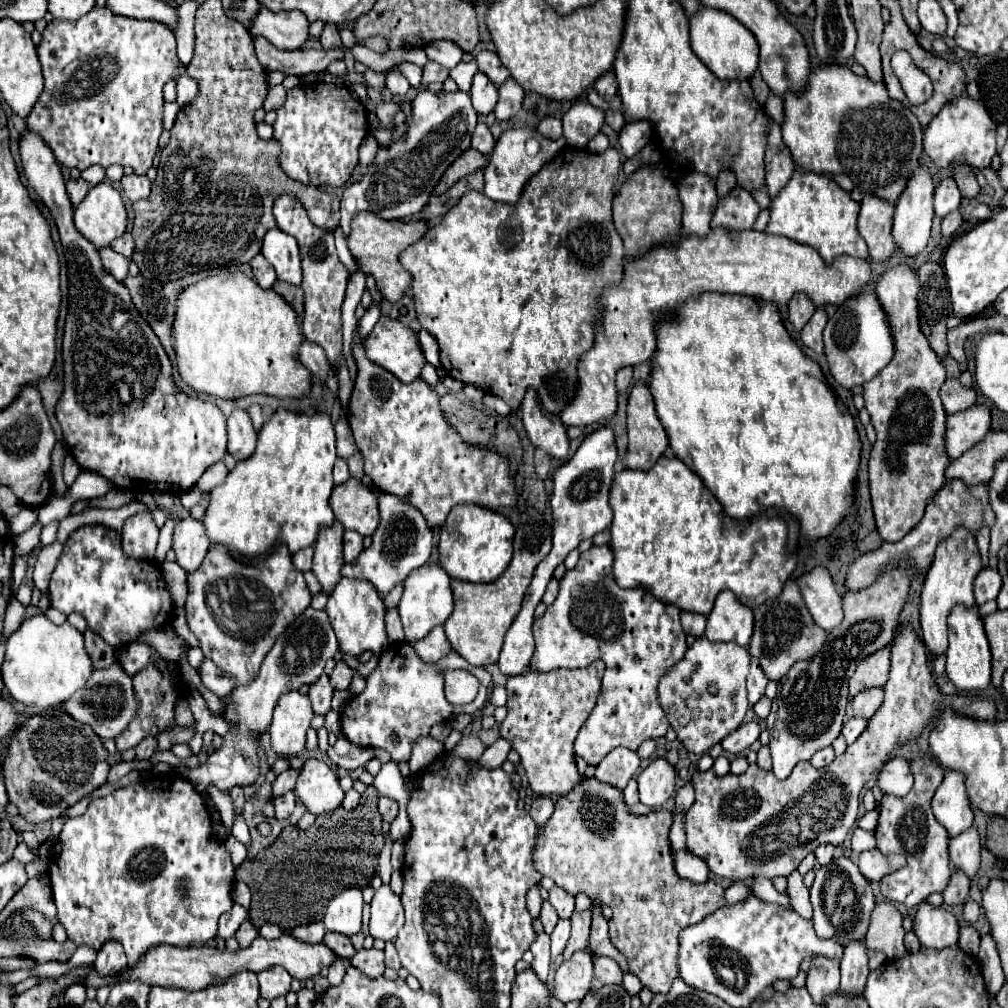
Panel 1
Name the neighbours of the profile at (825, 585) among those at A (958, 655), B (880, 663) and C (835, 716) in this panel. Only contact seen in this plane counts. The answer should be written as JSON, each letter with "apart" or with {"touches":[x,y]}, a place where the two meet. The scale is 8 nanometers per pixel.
{"A":"apart","B":"apart","C":{"touches":[842,611]}}

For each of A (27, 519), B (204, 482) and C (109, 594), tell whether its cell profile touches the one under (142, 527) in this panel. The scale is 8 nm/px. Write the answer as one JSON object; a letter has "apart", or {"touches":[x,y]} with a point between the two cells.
{"A":"apart","B":"apart","C":{"touches":[129,556]}}

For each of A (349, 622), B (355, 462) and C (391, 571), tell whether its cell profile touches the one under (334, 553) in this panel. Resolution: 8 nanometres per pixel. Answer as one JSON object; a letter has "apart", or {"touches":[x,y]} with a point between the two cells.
{"A":{"touches":[335,585]},"B":"apart","C":{"touches":[341,570]}}

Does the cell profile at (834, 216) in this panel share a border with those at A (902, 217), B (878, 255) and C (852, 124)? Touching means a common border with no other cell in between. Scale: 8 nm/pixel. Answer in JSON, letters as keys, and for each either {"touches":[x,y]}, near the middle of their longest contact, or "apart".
{"A":"apart","B":{"touches":[859,233]},"C":{"touches":[813,172]}}

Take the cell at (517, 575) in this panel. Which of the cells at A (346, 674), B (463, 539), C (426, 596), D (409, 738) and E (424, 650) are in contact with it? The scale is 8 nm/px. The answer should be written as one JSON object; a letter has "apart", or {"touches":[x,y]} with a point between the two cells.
{"A":"apart","B":{"touches":[489,581]},"C":{"touches":[453,601]},"D":{"touches":[478,666]},"E":{"touches":[448,638]}}

